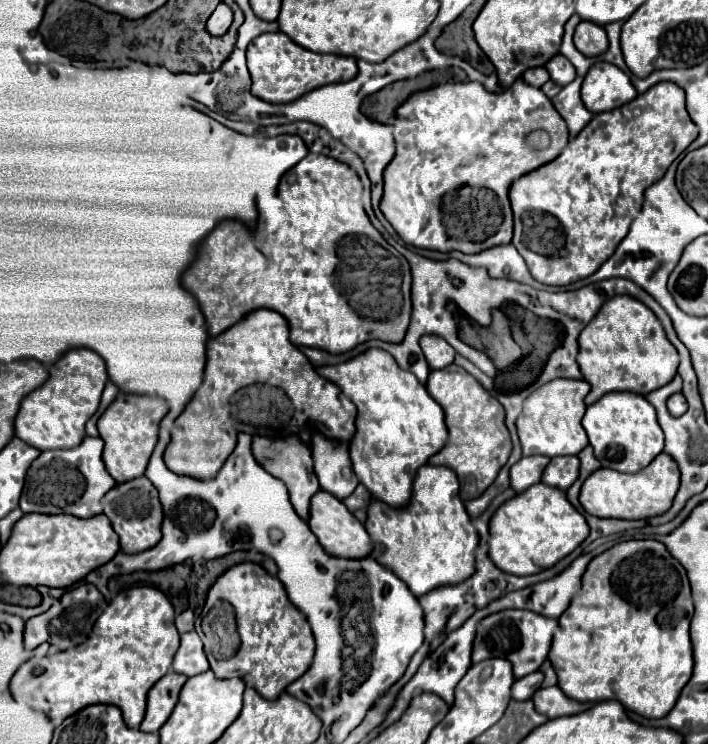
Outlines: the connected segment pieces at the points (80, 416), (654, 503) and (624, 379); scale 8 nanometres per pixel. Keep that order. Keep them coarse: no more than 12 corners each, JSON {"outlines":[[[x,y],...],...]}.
{"outlines":[[[73,348],[21,400],[15,436],[75,448],[107,382],[103,358]],[[659,454],[639,474],[595,470],[581,506],[599,518],[667,512],[679,468]],[[637,298],[607,300],[579,334],[577,364],[607,392],[645,396],[679,354]]]}

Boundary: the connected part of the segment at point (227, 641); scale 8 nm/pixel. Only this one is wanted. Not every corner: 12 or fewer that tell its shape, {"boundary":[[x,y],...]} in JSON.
{"boundary":[[255,562],[215,580],[194,625],[215,676],[275,700],[315,640]]}

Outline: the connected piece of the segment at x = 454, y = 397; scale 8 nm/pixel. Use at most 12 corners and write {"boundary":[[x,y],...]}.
{"boundary":[[461,366],[431,370],[447,444],[429,458],[479,498],[511,454],[503,406]]}

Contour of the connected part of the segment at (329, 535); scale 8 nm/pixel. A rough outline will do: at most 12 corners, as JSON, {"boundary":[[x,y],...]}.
{"boundary":[[333,494],[311,498],[307,520],[325,552],[367,556],[365,526]]}

